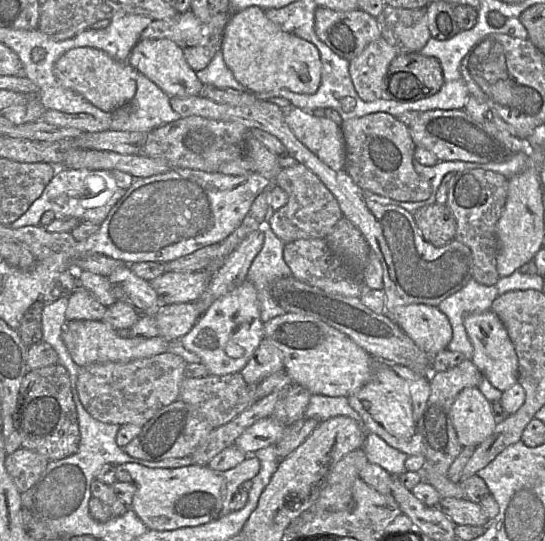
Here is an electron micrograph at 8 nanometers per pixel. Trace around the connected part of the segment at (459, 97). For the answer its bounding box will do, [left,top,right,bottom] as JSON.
[408,78,468,113]

